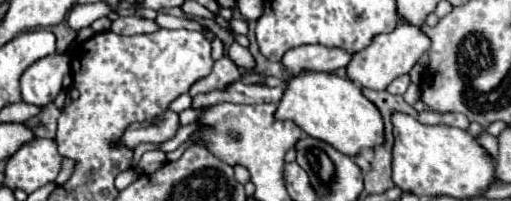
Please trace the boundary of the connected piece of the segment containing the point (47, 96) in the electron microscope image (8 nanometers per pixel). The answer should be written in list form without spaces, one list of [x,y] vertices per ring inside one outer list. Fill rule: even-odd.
[[[50,54],[36,60],[20,78],[22,100],[34,106],[50,104],[62,90],[62,80],[70,72],[68,54]]]

